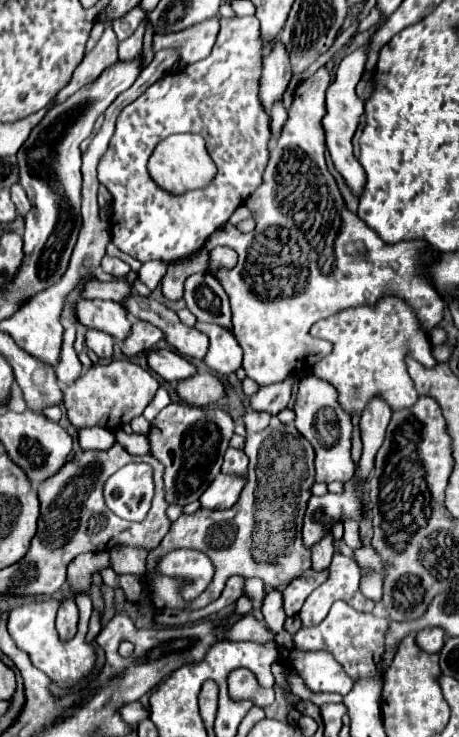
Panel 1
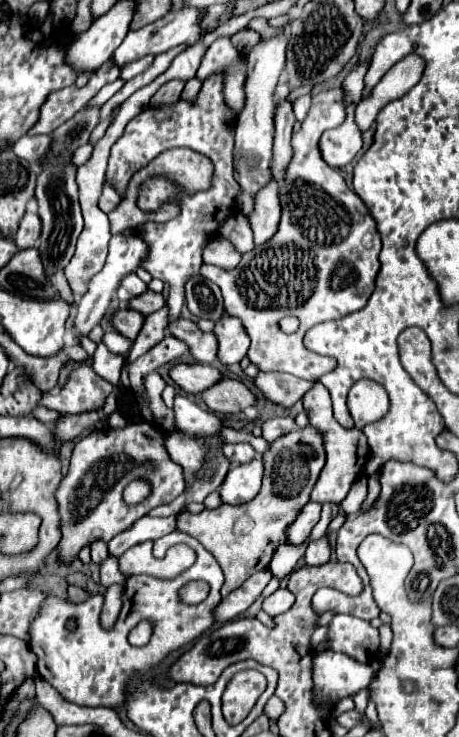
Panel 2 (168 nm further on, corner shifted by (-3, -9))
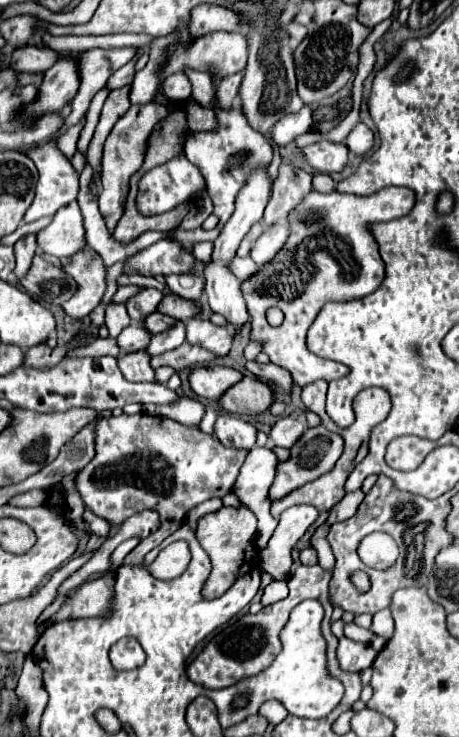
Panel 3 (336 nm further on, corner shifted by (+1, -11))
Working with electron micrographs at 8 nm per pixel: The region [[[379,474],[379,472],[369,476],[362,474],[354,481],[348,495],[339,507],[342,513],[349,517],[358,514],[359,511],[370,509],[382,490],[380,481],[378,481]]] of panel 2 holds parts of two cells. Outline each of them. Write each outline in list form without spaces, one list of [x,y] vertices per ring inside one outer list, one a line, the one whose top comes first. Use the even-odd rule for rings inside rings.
[[[373,473],[372,475],[367,476],[368,477],[368,493],[365,501],[361,505],[360,511],[366,511],[370,509],[372,506],[372,503],[378,498],[378,495],[380,491],[382,490],[382,487],[380,487],[380,481],[378,479],[380,478],[380,473]]]
[[[361,475],[354,481],[348,495],[344,498],[339,509],[347,517],[354,516],[359,513],[361,505],[365,501],[368,493],[368,477]]]

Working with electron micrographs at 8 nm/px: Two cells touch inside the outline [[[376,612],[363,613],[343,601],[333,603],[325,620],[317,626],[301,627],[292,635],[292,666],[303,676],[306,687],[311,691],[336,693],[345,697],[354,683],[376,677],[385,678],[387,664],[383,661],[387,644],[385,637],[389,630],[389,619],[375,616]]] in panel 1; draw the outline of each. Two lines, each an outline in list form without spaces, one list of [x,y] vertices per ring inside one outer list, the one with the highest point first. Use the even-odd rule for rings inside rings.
[[[343,601],[334,602],[323,622],[317,626],[301,627],[297,634],[292,635],[293,652],[318,653],[323,651],[328,655],[333,655],[354,683],[376,677],[385,678],[387,664],[383,661],[383,657],[387,650],[385,637],[389,630],[389,619],[386,615],[383,615],[383,618],[375,615],[375,611],[363,613]]]
[[[326,652],[298,653],[292,658],[292,666],[303,676],[306,687],[311,691],[336,693],[345,697],[354,686],[354,680],[349,678],[343,668]]]

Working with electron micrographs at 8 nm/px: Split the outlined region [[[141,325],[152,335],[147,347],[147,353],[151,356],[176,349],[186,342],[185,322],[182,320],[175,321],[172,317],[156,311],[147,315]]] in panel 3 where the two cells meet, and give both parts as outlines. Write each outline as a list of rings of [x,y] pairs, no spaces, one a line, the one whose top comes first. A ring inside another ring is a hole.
[[[156,311],[154,314],[147,315],[142,320],[141,325],[145,326],[146,331],[149,331],[153,335],[155,333],[161,333],[161,331],[169,330],[174,322],[176,321],[172,317]]]
[[[177,320],[169,330],[152,335],[147,353],[151,356],[160,355],[163,352],[176,349],[184,342],[186,342],[185,322]]]

